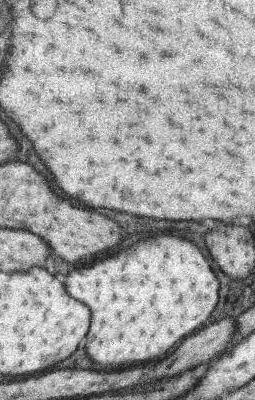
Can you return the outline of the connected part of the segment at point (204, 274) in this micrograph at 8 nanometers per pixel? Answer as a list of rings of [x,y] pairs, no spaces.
[[[155,236],[139,240],[135,246],[125,248],[105,259],[89,262],[87,268],[71,271],[64,278],[69,294],[87,302],[95,318],[91,332],[86,336],[86,352],[91,360],[123,369],[131,364],[157,362],[161,356],[170,354],[189,335],[204,327],[219,304],[219,277],[211,262],[197,248],[195,242],[177,236]]]

